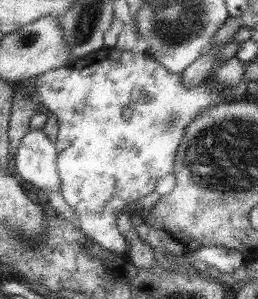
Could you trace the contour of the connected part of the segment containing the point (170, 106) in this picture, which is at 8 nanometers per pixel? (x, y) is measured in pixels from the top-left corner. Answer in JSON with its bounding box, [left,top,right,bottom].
[33,47,226,254]

